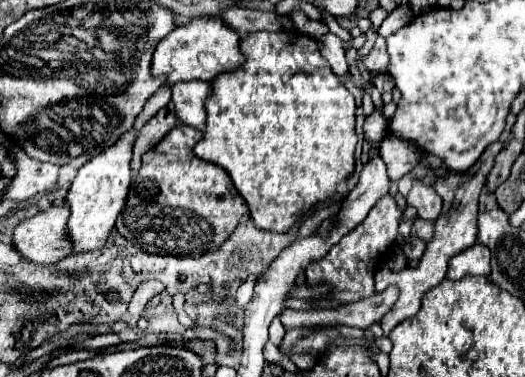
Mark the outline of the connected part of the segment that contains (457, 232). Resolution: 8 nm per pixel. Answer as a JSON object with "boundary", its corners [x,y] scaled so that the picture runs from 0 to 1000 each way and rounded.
{"boundary":[[[954,374],[939,377],[924,395],[912,427],[890,459],[882,459],[882,464],[851,459],[851,475],[829,485],[832,517],[844,528],[844,554],[840,554],[840,570],[832,581],[829,623],[813,645],[813,660],[810,660],[810,671],[806,671],[806,682],[802,682],[802,692],[798,692],[798,703],[790,714],[749,724],[733,698],[718,703],[714,761],[718,767],[737,767],[741,756],[756,756],[760,772],[764,772],[756,804],[749,809],[749,820],[726,846],[726,867],[730,867],[733,889],[741,889],[745,873],[752,862],[760,862],[768,846],[787,841],[798,825],[806,782],[848,740],[851,708],[855,708],[855,682],[867,682],[870,671],[878,671],[878,660],[890,660],[893,650],[901,650],[909,639],[909,544],[912,544],[912,517],[916,517],[916,501],[924,496],[931,454],[939,448],[943,419],[958,387]]]}

